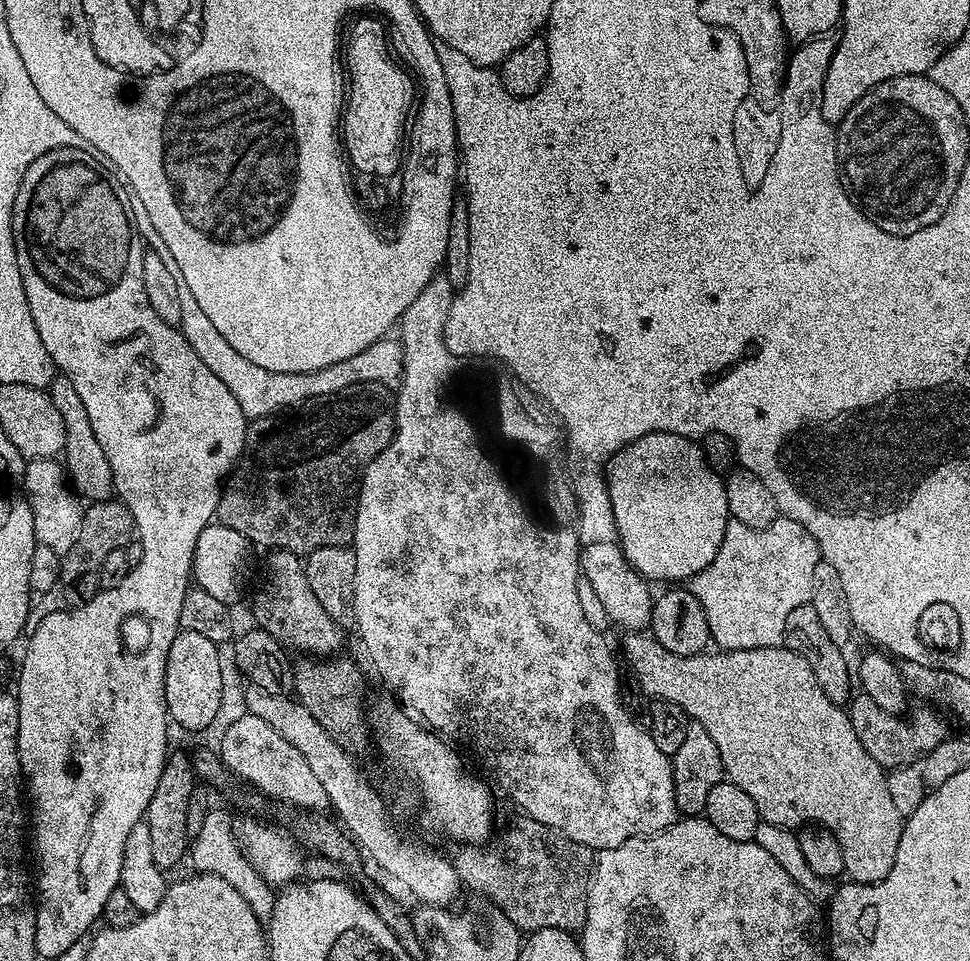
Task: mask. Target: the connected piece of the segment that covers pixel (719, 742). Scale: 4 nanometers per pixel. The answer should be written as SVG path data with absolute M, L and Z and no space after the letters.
M628 630L623 635L624 656L628 659L628 664L632 667L632 672L636 675L641 690L656 700L677 704L689 721L700 724L706 730L706 734L710 734L710 738L714 738L714 746L718 746L718 754L722 754L725 777L742 790L746 790L746 794L750 794L754 806L758 806L758 814L763 823L777 824L779 828L796 830L809 822L819 822L823 827L831 830L842 846L844 871L847 879L853 884L876 884L882 878L886 878L886 874L890 874L890 866L894 866L894 854L898 850L898 842L902 838L905 817L900 816L896 807L890 802L886 769L878 762L874 762L874 758L870 758L870 754L866 754L866 746L862 746L858 734L854 734L851 715L841 705L830 702L830 698L826 698L826 694L820 689L818 678L814 678L814 670L810 670L804 656L792 652L785 646L734 650L733 652L708 650L698 656L679 656L670 654L670 650L666 650L666 646L659 644L651 634L645 634L640 630Z

